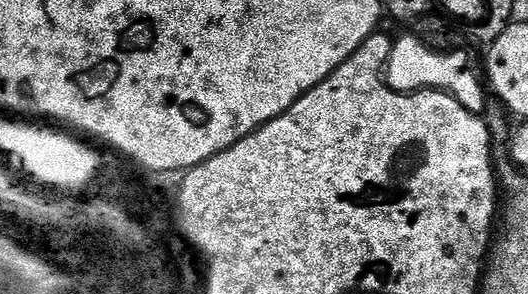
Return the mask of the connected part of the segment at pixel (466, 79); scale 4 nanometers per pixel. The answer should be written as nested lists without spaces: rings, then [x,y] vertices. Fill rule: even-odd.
[[[408,34],[401,40],[397,39],[392,45],[392,53],[388,59],[386,69],[386,83],[388,87],[393,88],[395,92],[423,92],[425,90],[439,90],[448,93],[449,96],[459,102],[462,106],[466,106],[466,110],[477,114],[483,113],[484,108],[484,92],[486,96],[486,88],[482,83],[482,76],[476,73],[476,68],[472,65],[472,60],[468,57],[469,53],[464,50],[455,52],[436,52],[430,46],[426,46],[414,34]]]

